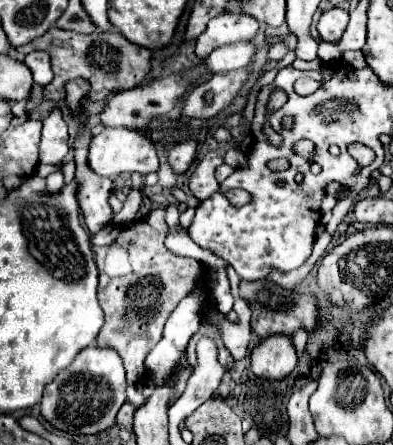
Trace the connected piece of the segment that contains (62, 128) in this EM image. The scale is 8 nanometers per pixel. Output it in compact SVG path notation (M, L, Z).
M59 106L51 108L49 116L43 120L43 138L41 138L41 164L61 164L69 152L69 132Z

